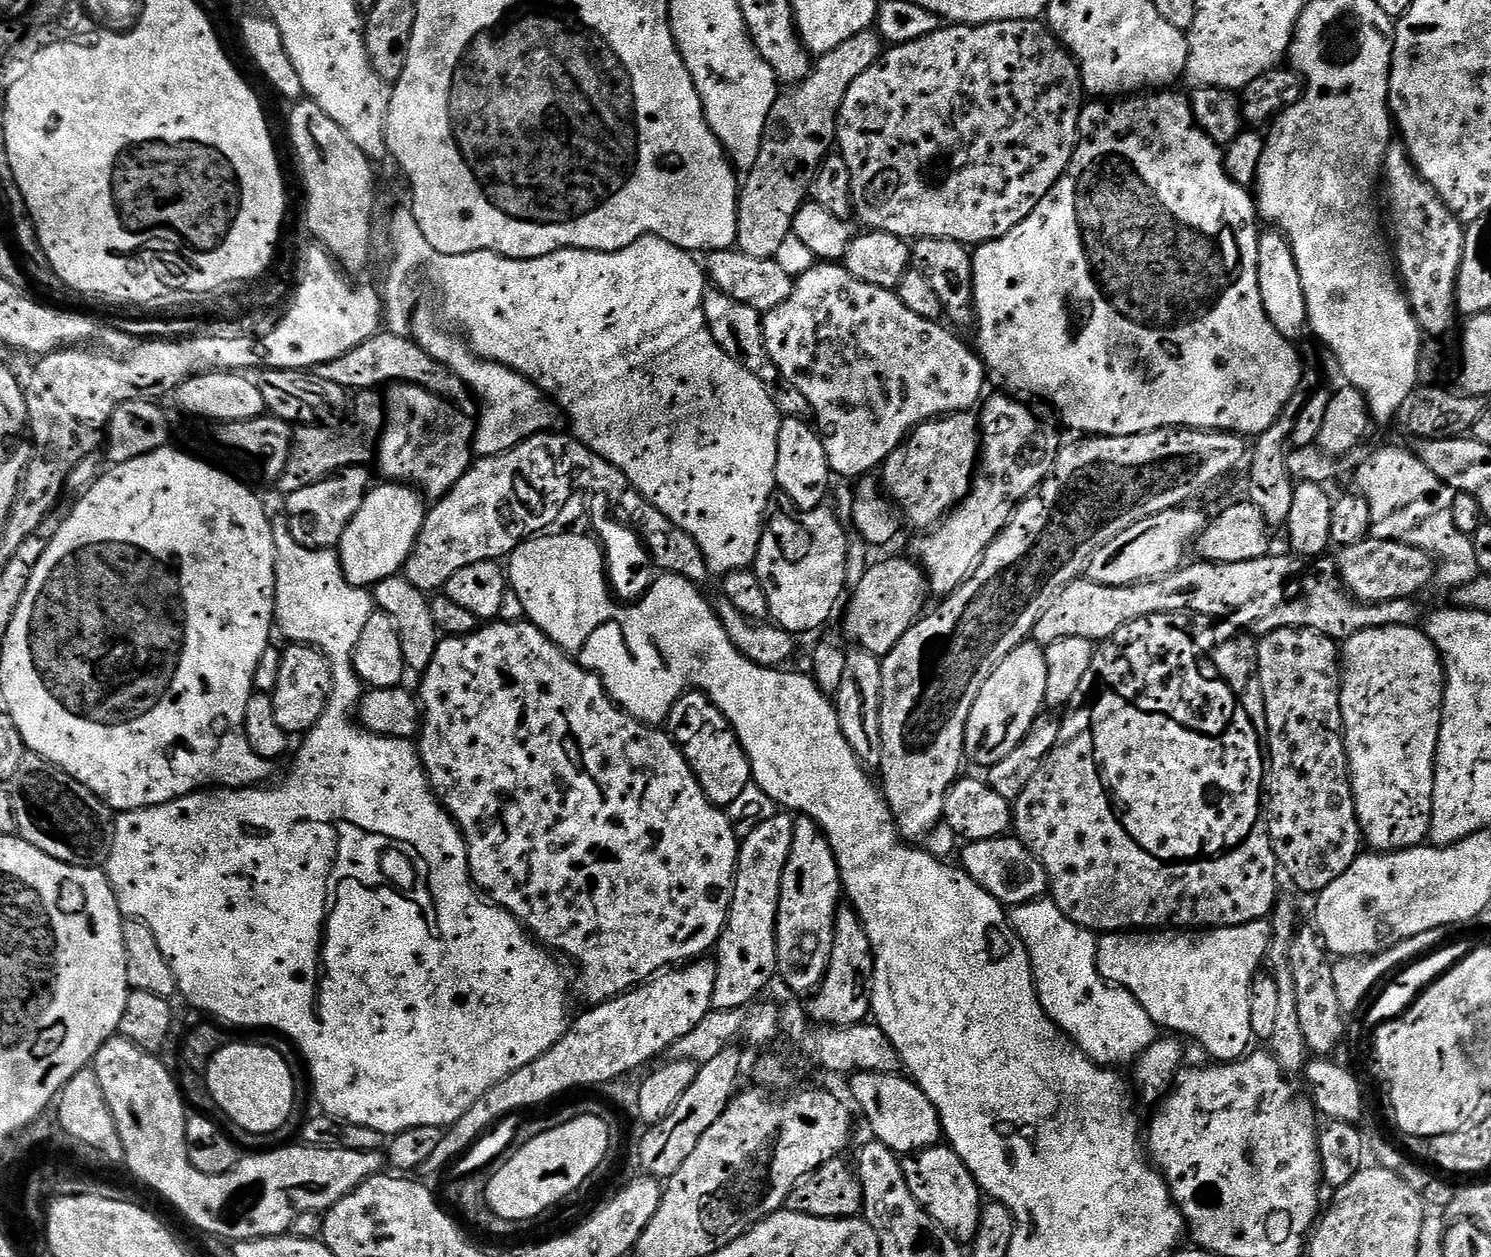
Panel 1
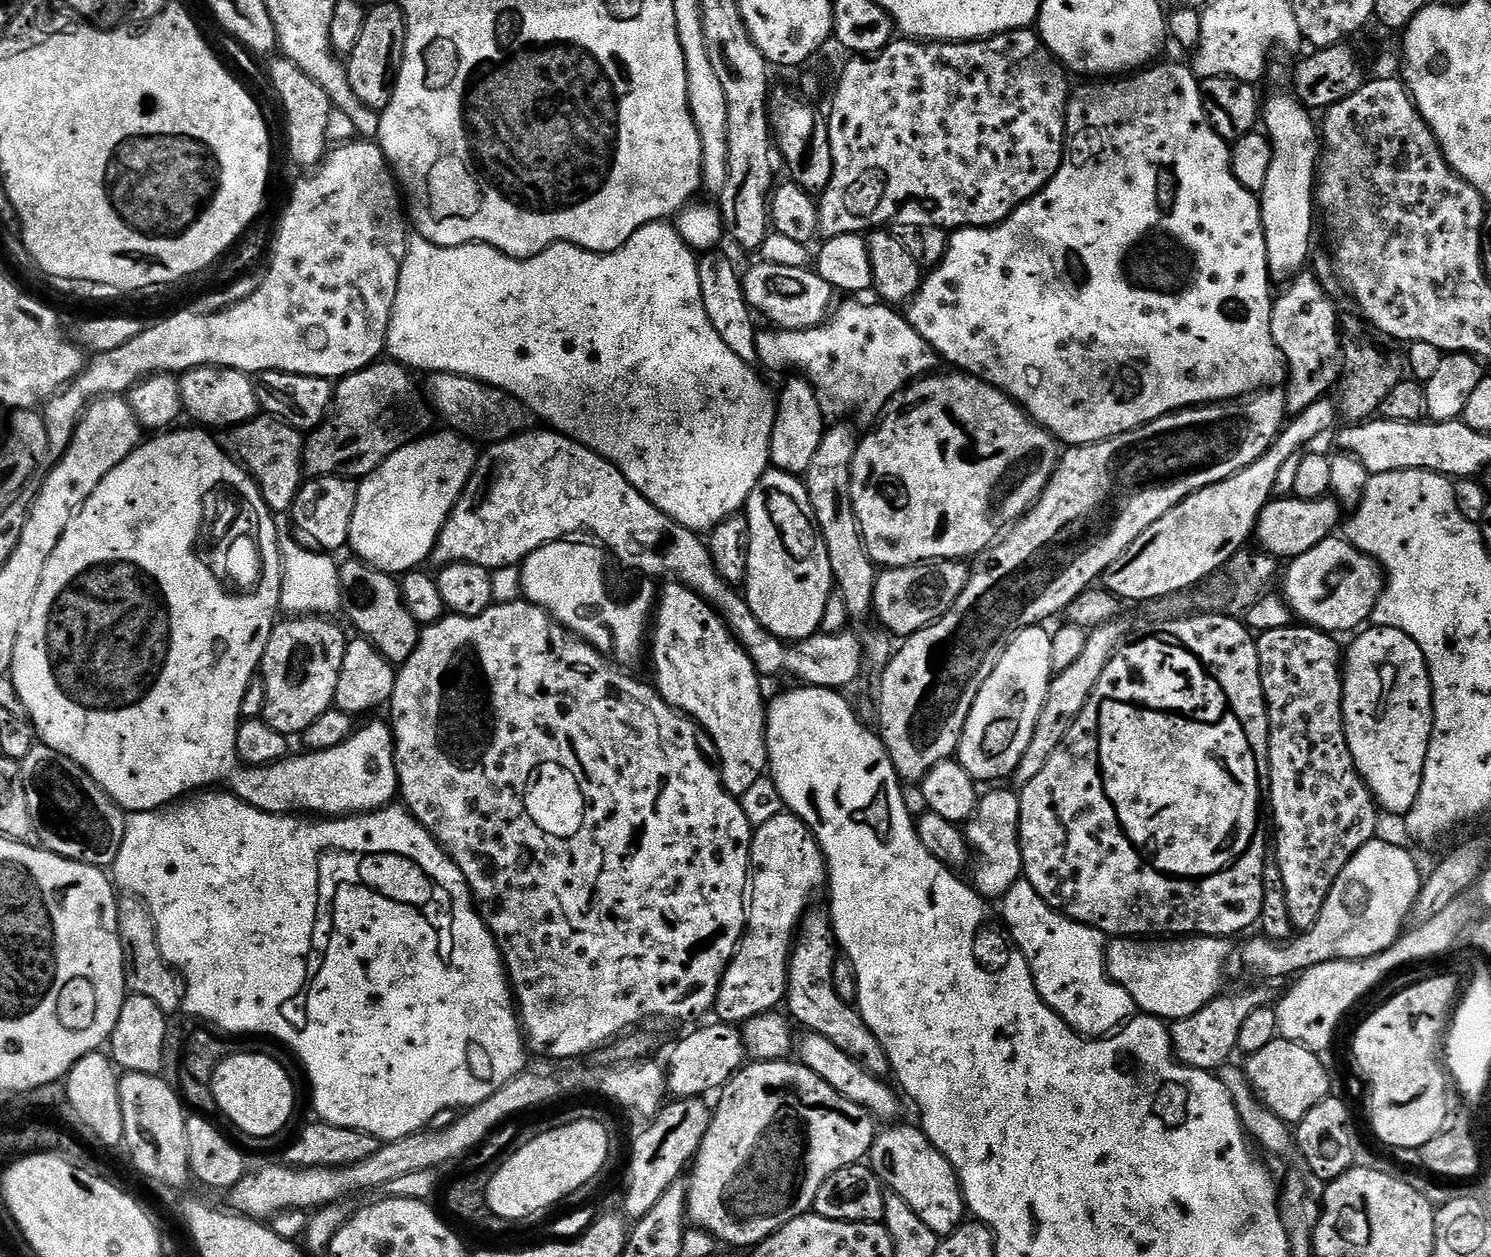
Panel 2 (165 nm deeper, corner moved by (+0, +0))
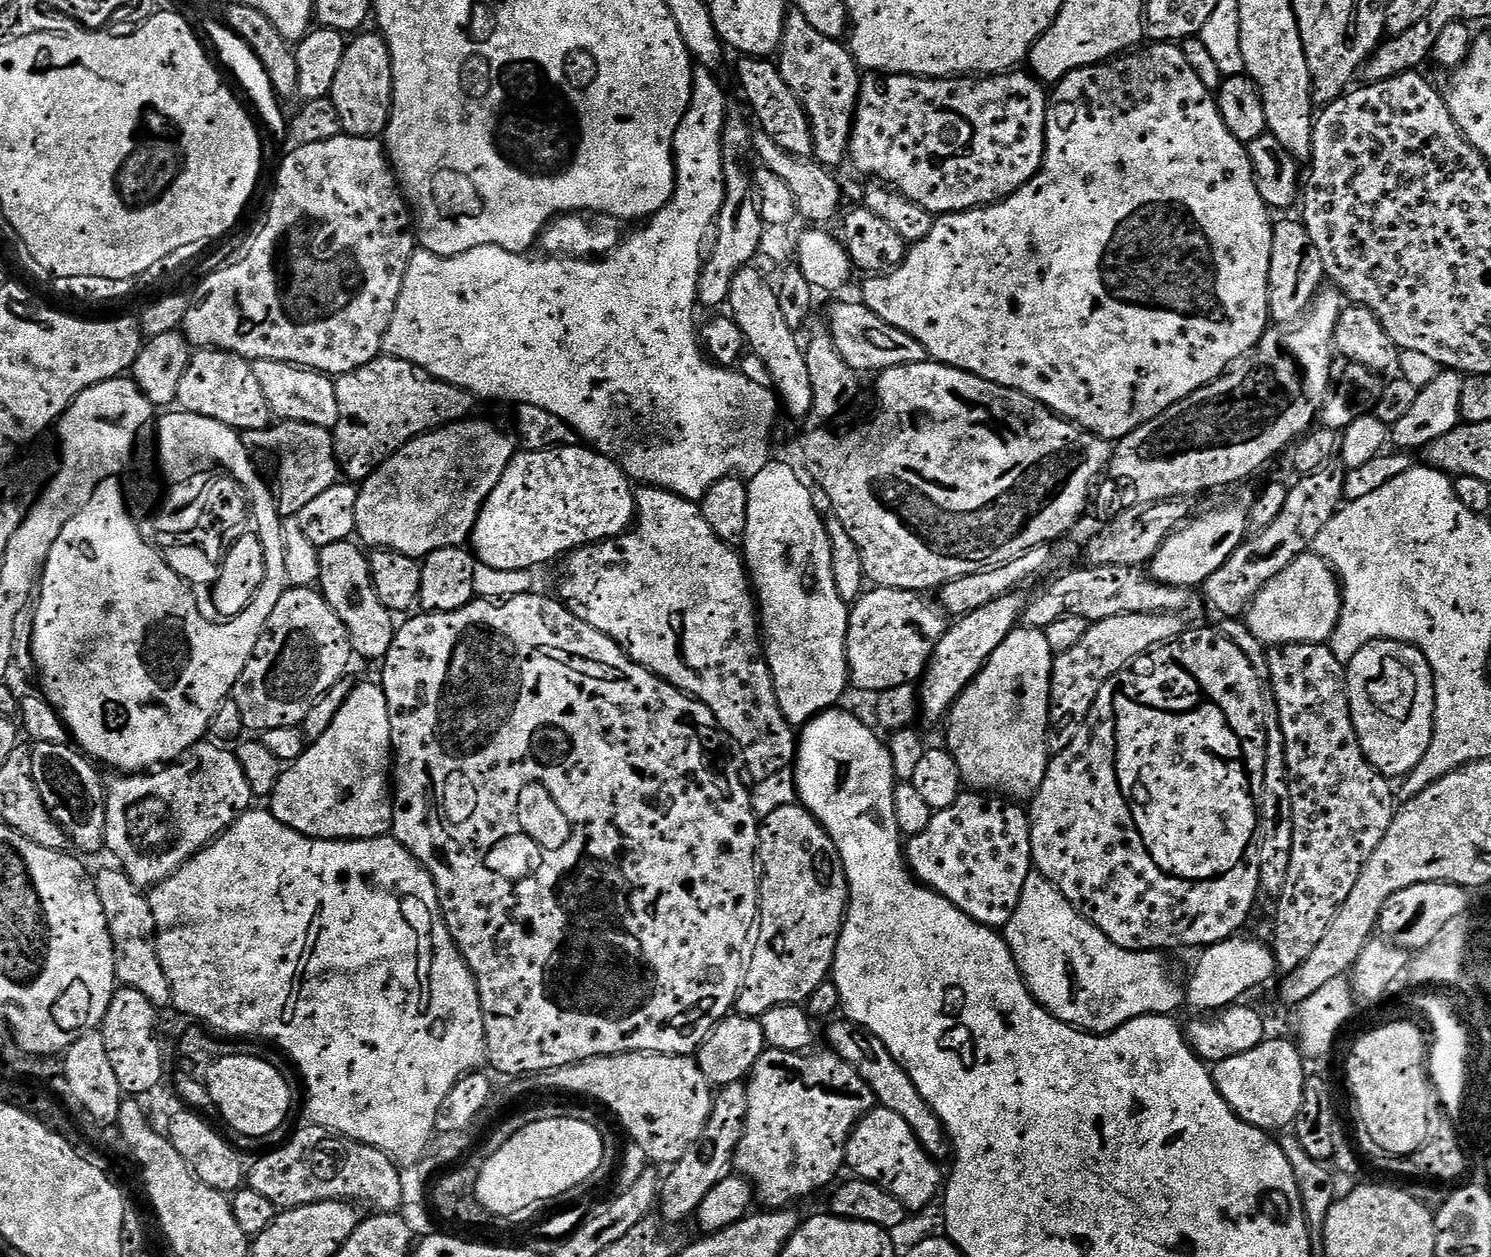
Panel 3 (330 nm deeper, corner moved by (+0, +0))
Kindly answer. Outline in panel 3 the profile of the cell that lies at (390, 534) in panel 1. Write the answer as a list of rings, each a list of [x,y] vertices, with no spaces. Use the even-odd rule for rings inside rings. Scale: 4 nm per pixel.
[[[457,422],[416,437],[359,485],[355,535],[361,536],[359,539],[369,549],[423,558],[434,550],[459,548],[469,543],[480,508],[518,451],[511,435],[503,436],[484,424],[472,423]]]

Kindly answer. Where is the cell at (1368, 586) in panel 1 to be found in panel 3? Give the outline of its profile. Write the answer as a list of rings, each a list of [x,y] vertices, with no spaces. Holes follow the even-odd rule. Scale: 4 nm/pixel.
[[[1305,554],[1278,574],[1256,595],[1246,613],[1254,638],[1265,646],[1322,644],[1331,641],[1342,614],[1344,597],[1339,579],[1322,557]]]

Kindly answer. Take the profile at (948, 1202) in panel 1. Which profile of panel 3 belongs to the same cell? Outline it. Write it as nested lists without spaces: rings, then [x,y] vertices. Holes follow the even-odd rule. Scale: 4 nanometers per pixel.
[[[877,1106],[867,1112],[848,1136],[844,1159],[847,1167],[852,1167],[859,1179],[869,1180],[879,1188],[885,1188],[913,1213],[922,1211],[935,1196],[937,1199],[941,1195],[941,1165],[920,1145],[914,1130],[910,1130],[910,1126],[906,1126],[906,1121],[899,1114],[894,1114],[894,1110]]]

